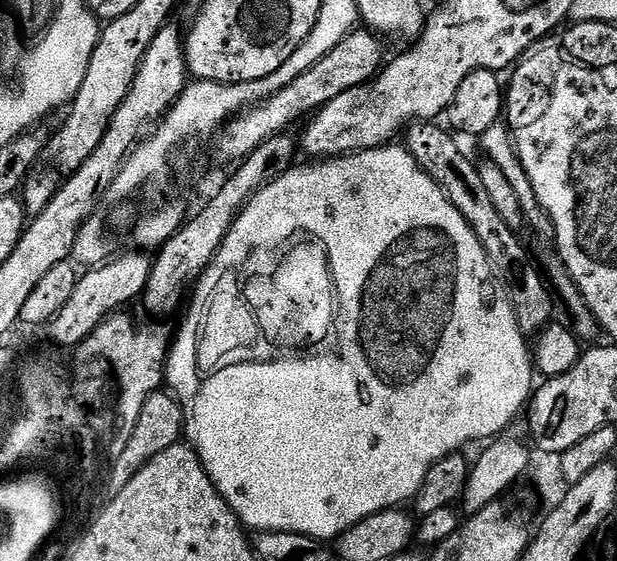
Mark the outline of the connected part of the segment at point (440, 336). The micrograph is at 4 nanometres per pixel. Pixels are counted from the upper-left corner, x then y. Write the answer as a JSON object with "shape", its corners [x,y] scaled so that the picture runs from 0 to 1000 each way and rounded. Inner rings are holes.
{"shape":[[[634,255],[619,258],[613,266],[592,266],[582,273],[562,273],[551,280],[522,283],[514,291],[496,291],[502,294],[493,296],[491,301],[472,298],[462,308],[452,310],[418,337],[391,369],[384,385],[379,387],[381,394],[379,403],[373,408],[373,422],[370,415],[360,424],[360,440],[353,446],[347,472],[350,480],[352,476],[361,480],[327,515],[331,528],[347,529],[340,537],[340,545],[334,551],[334,560],[327,565],[327,581],[321,586],[316,561],[305,560],[303,572],[290,586],[285,586],[285,599],[280,602],[274,629],[269,631],[266,672],[274,681],[274,699],[280,701],[288,717],[298,725],[301,738],[300,784],[319,804],[327,831],[334,836],[334,845],[340,848],[344,861],[353,870],[353,881],[366,891],[373,909],[386,920],[386,927],[392,930],[400,945],[429,947],[433,950],[441,947],[473,947],[486,954],[499,954],[524,968],[540,966],[553,957],[556,950],[564,948],[583,925],[596,925],[596,918],[609,918],[624,907],[637,907],[663,895],[676,882],[677,870],[687,861],[689,848],[694,847],[695,836],[700,834],[705,824],[729,809],[741,809],[749,800],[746,799],[747,793],[755,793],[760,786],[775,786],[780,779],[794,783],[812,774],[818,766],[814,763],[844,729],[848,734],[849,724],[861,713],[862,695],[869,686],[869,677],[865,679],[869,658],[856,635],[856,615],[853,622],[854,602],[841,595],[840,570],[835,569],[830,547],[818,528],[807,526],[807,529],[801,529],[802,503],[797,499],[794,463],[784,455],[784,440],[778,440],[778,426],[771,426],[771,419],[765,412],[765,405],[759,405],[752,383],[746,383],[746,376],[739,376],[739,369],[733,369],[733,362],[723,353],[715,333],[686,301],[677,298],[677,287],[668,278],[663,264],[647,258],[645,255]],[[415,437],[431,437],[434,440],[457,437],[457,446],[446,455],[438,480],[431,480],[418,460],[402,460]]]}

